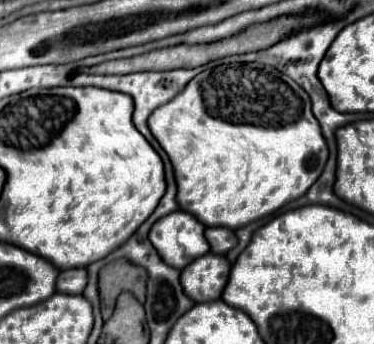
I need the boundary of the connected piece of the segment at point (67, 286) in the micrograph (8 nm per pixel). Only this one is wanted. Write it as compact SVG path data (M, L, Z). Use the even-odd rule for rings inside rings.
M66 269L66 271L60 271L56 279L58 293L80 295L84 287L86 287L86 269Z

